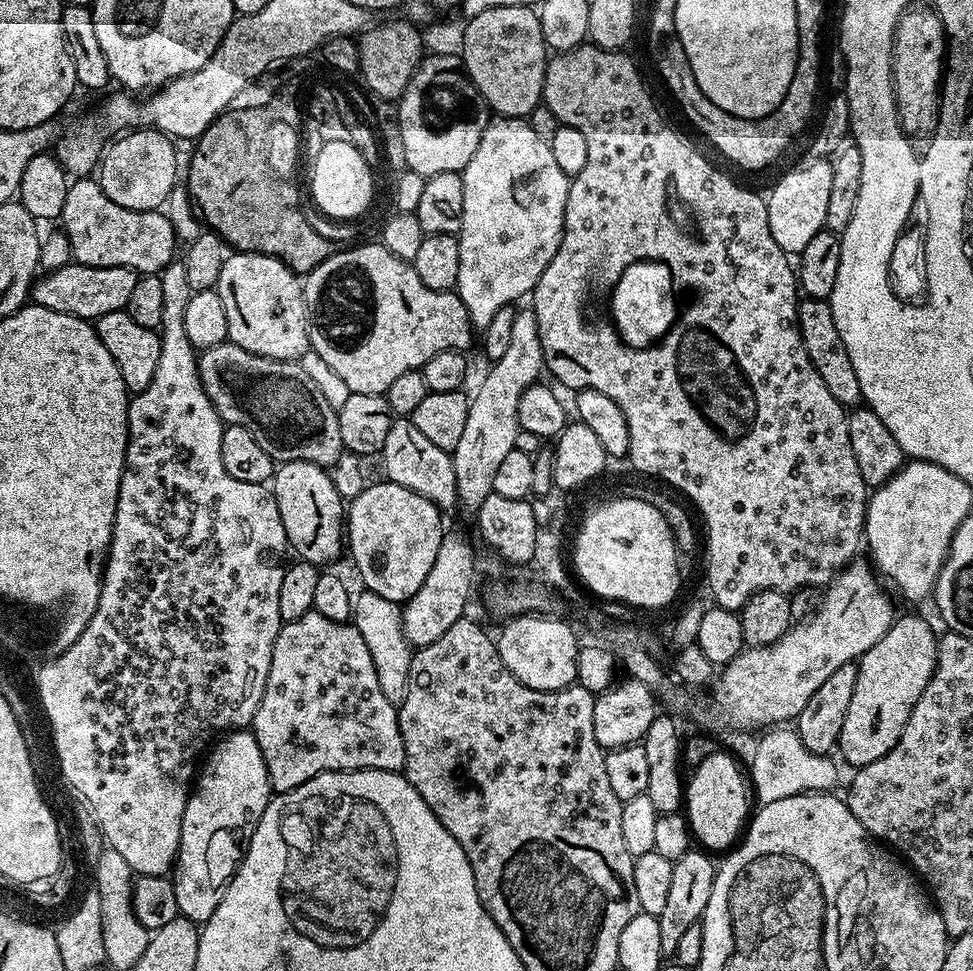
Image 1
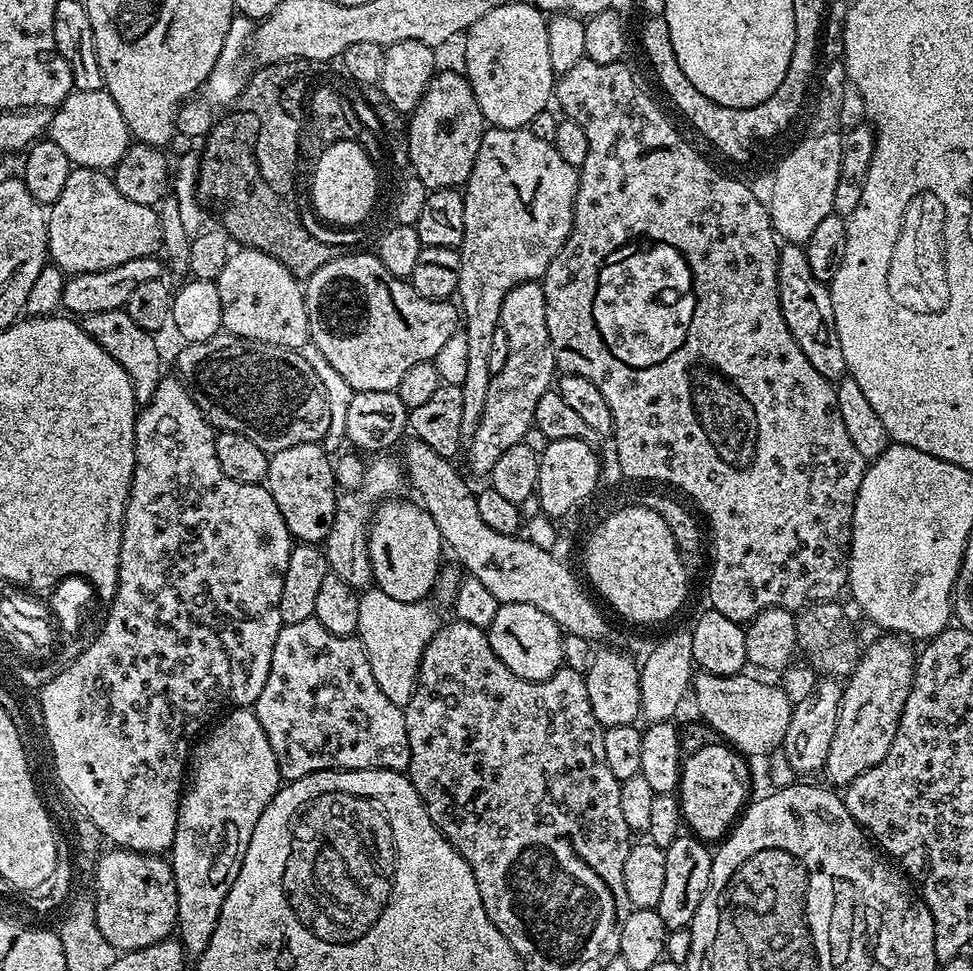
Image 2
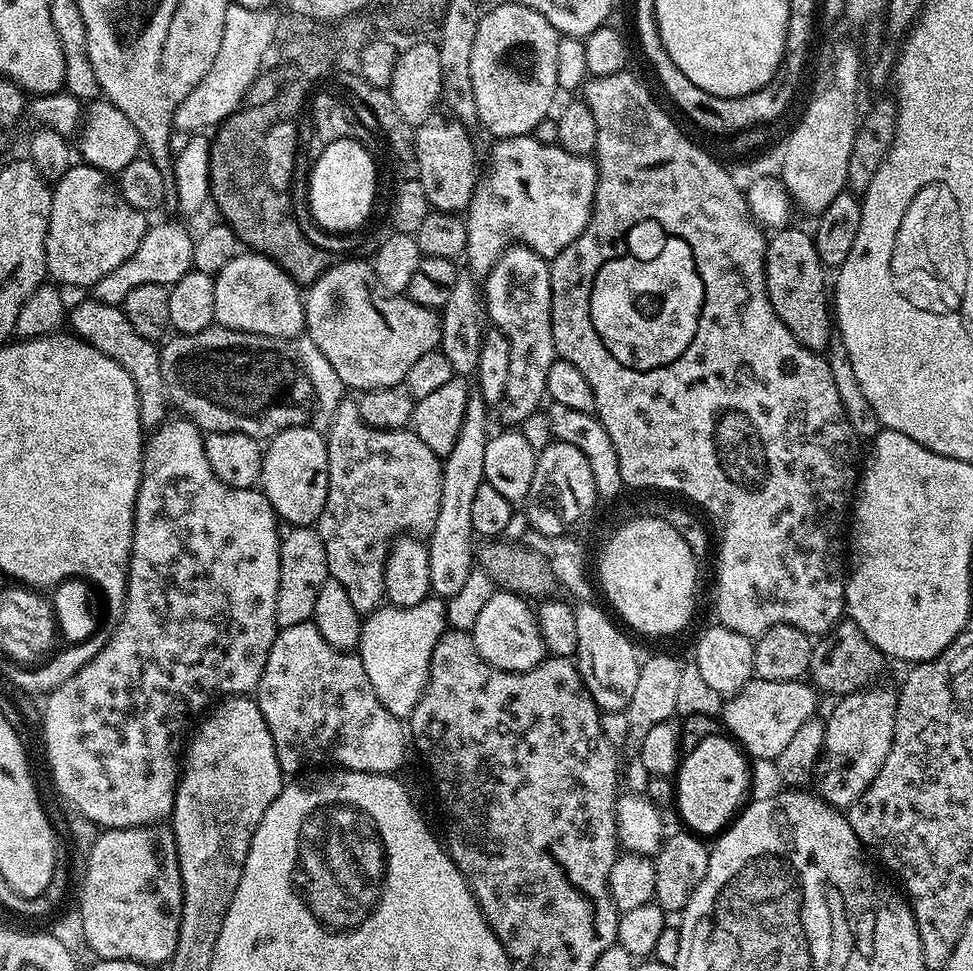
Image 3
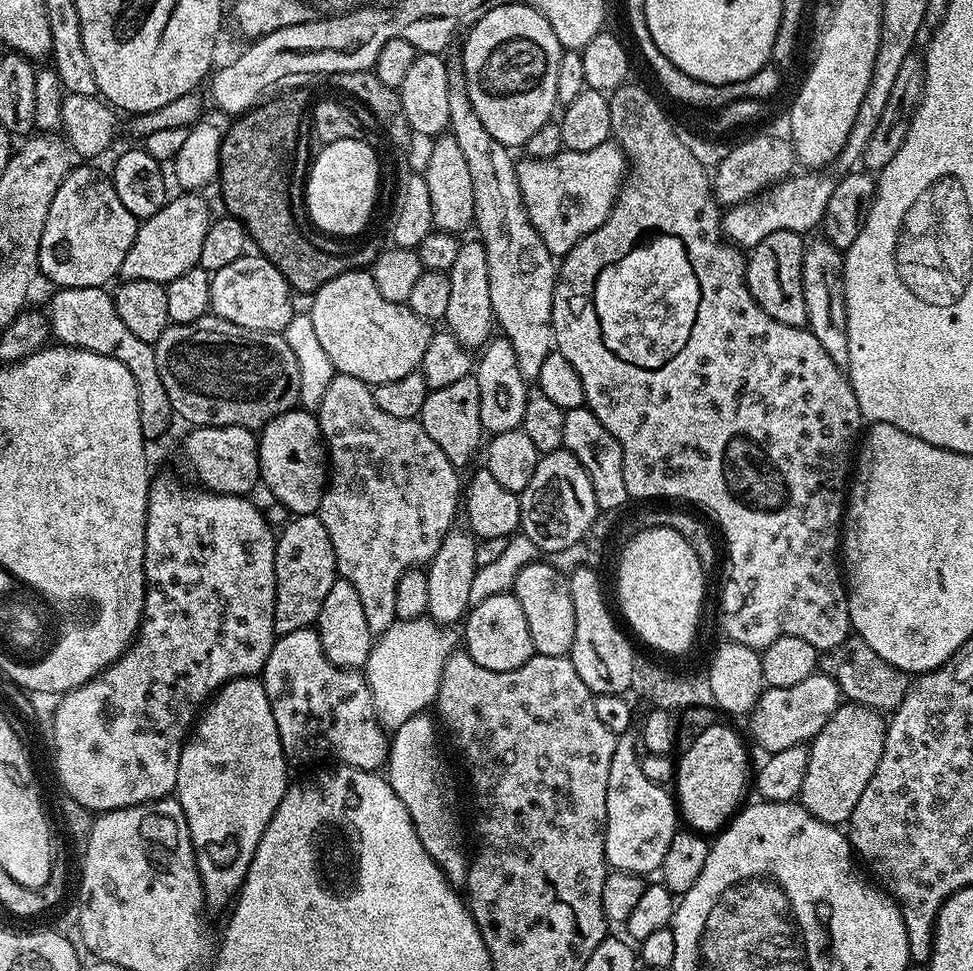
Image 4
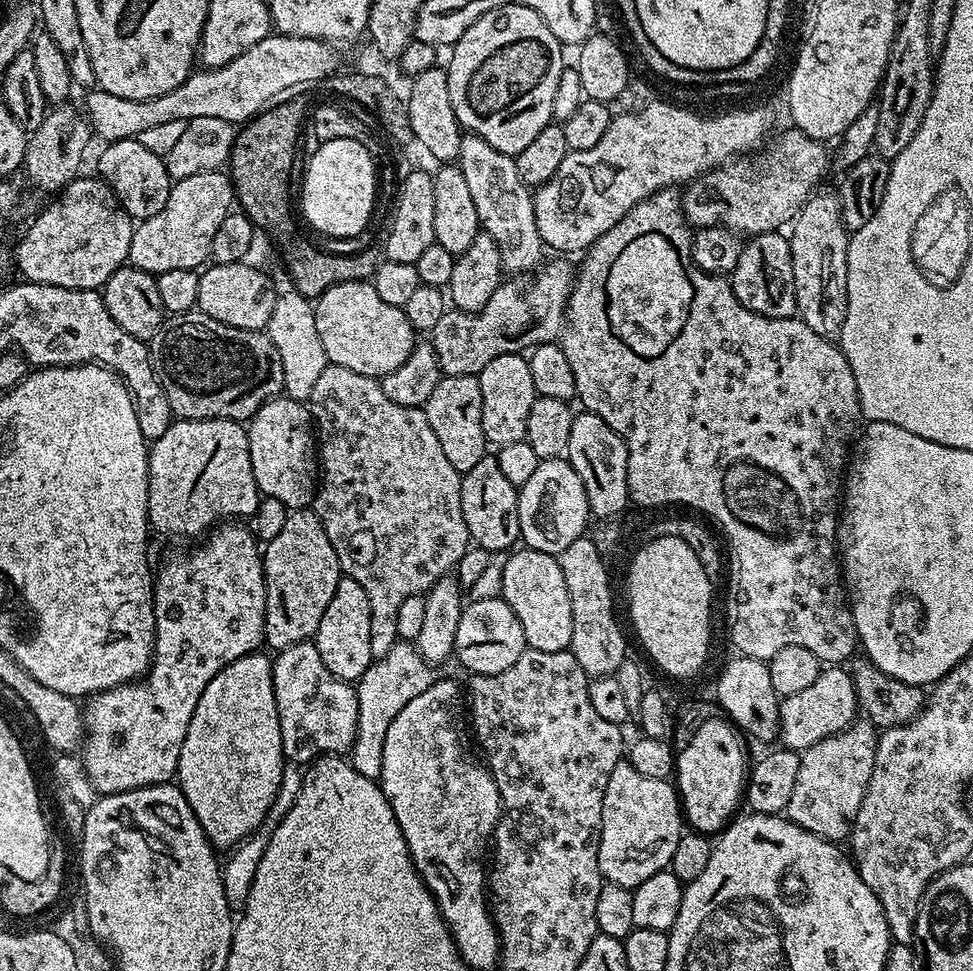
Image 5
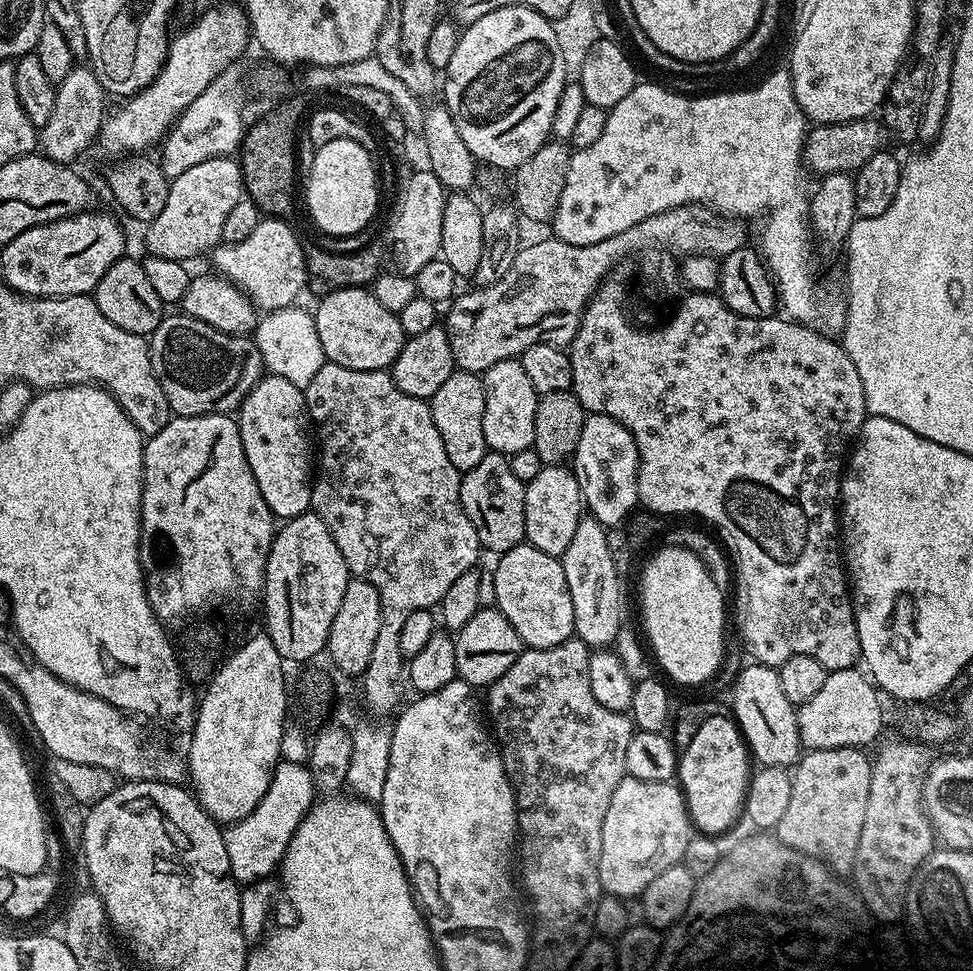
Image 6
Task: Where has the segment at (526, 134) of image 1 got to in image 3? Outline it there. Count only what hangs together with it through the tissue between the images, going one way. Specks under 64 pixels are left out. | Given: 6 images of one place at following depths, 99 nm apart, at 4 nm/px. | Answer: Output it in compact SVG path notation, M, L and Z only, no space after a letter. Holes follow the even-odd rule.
M535 135L526 136L505 136L495 141L496 145L492 148L492 153L488 156L488 173L479 177L476 189L472 195L472 201L466 213L466 223L468 225L468 233L466 234L466 261L468 260L467 271L473 277L487 277L488 272L498 262L498 258L514 244L524 244L530 250L534 250L543 260L551 262L558 254L562 254L562 250L566 250L566 246L570 246L570 242L574 242L574 238L578 238L578 234L582 234L582 230L586 230L586 222L592 213L594 206L594 194L596 193L596 161L587 156L579 156L578 154L570 154L559 144L543 144L536 140ZM479 390L469 391L466 415L462 418L462 430L458 432L458 442L448 456L443 457L442 467L442 502L438 506L438 518L434 522L426 543L430 554L431 595L449 598L458 594L465 585L466 578L474 567L474 548L472 552L472 519L470 506L474 506L474 494L478 486L484 483L486 470L486 446L490 429L488 429L488 412L490 405L484 401Z

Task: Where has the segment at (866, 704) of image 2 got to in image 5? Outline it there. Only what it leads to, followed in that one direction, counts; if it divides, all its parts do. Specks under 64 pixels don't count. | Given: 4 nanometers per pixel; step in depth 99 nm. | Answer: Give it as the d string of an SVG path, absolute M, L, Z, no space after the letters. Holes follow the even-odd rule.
M857 718L852 725L844 728L822 742L800 752L798 782L794 782L794 794L786 809L788 819L798 826L818 834L823 840L840 842L852 831L854 818L858 818L858 806L866 798L866 786L870 786L870 774L876 765L876 742L878 729L867 718Z

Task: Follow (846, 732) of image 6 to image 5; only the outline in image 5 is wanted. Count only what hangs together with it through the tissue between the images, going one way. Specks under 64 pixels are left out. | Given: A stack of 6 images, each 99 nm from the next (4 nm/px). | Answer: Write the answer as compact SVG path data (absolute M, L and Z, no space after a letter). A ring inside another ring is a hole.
M828 666L820 671L818 679L806 690L781 699L778 736L783 747L803 750L814 746L814 742L822 742L822 738L830 738L848 728L857 716L858 703L851 671L840 666Z

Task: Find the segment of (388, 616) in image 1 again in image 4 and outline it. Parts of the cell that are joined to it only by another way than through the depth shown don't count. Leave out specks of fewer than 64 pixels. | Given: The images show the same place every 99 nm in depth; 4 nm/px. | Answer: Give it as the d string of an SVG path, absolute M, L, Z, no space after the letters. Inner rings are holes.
M427 615L419 616L413 620L397 620L372 641L370 658L365 662L362 669L368 679L370 694L374 698L374 710L378 722L386 730L394 730L402 726L409 718L421 715L425 710L431 709L436 703L438 686L442 682L442 670L446 666L446 658L450 658L452 652L457 651L458 636L451 627L437 624Z

